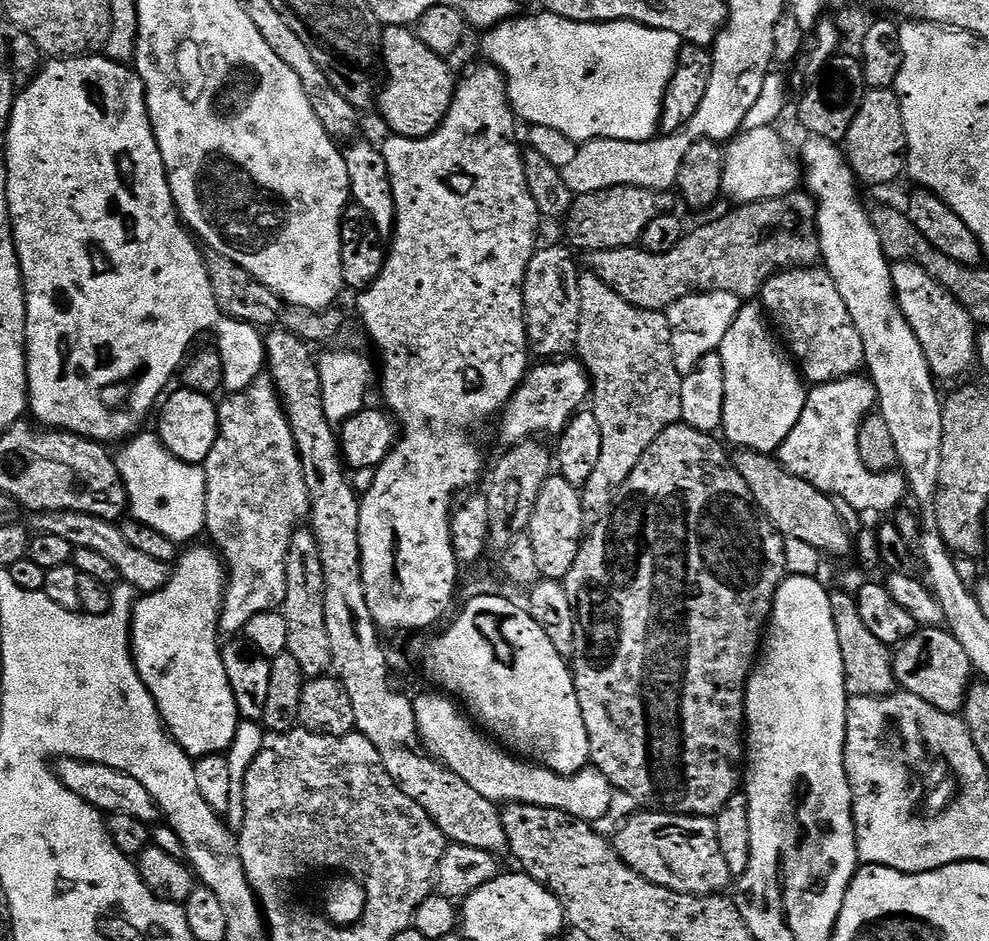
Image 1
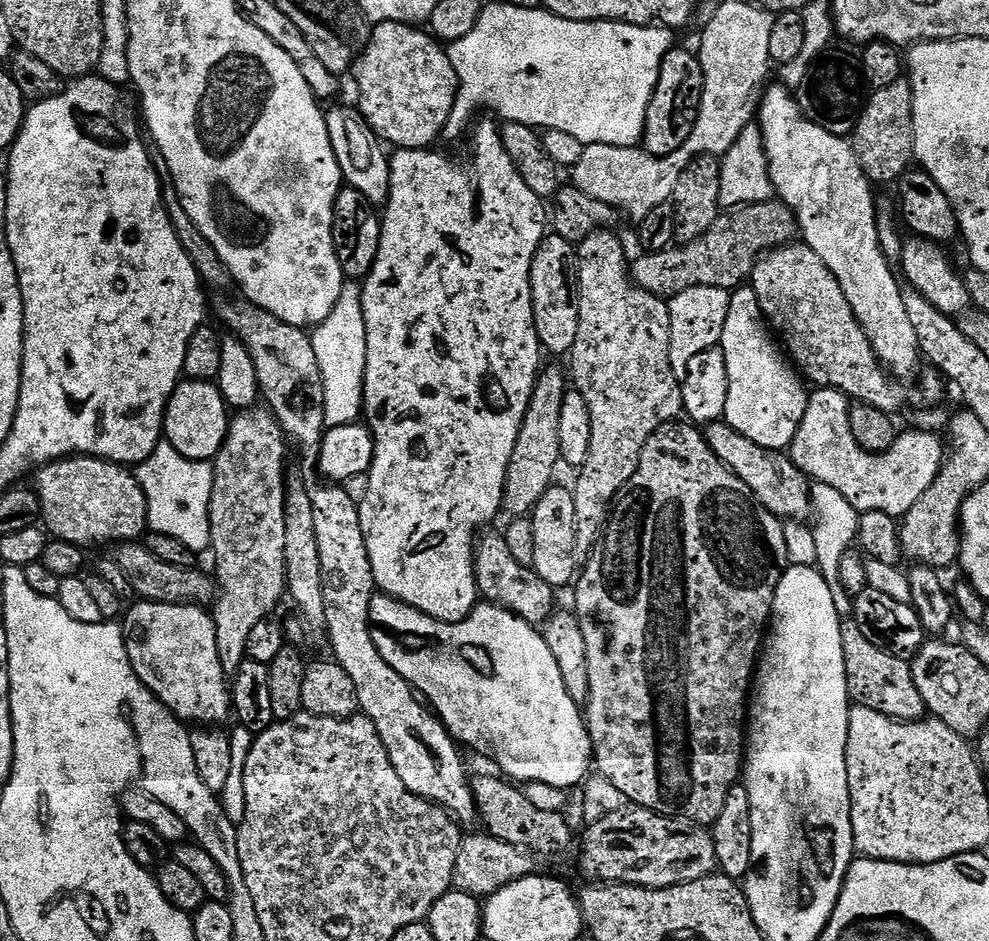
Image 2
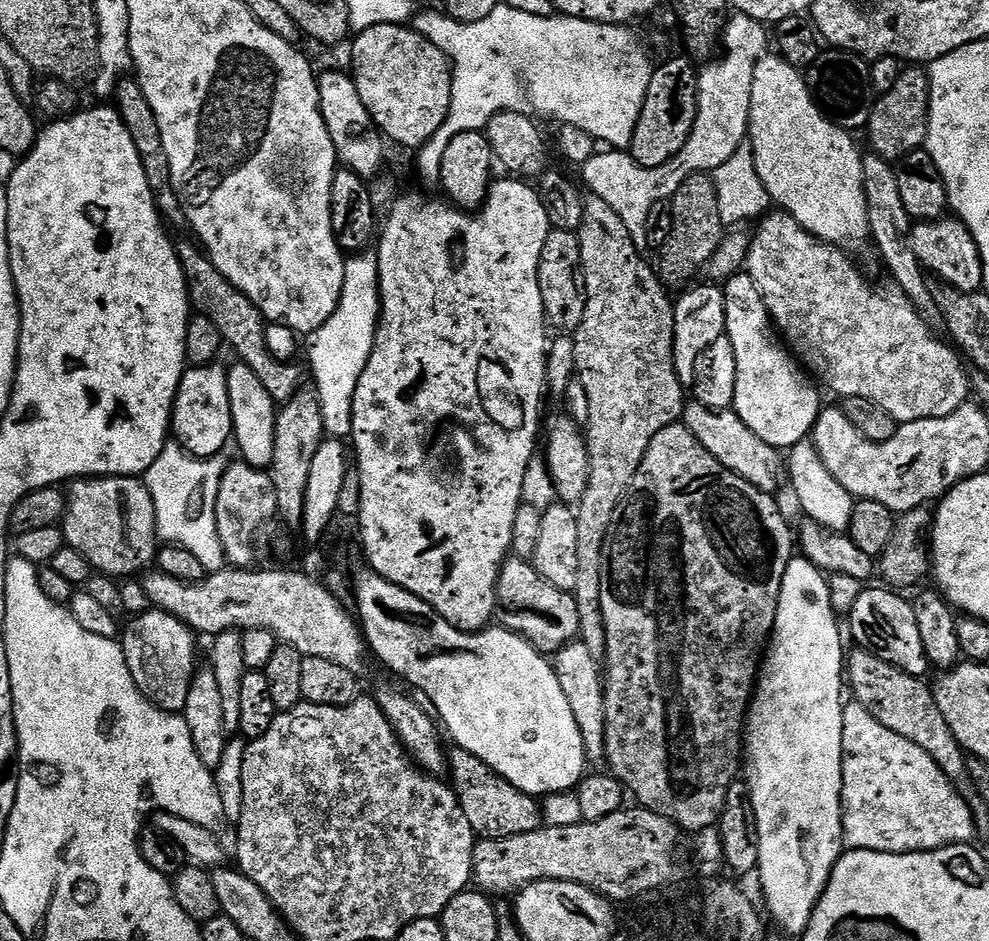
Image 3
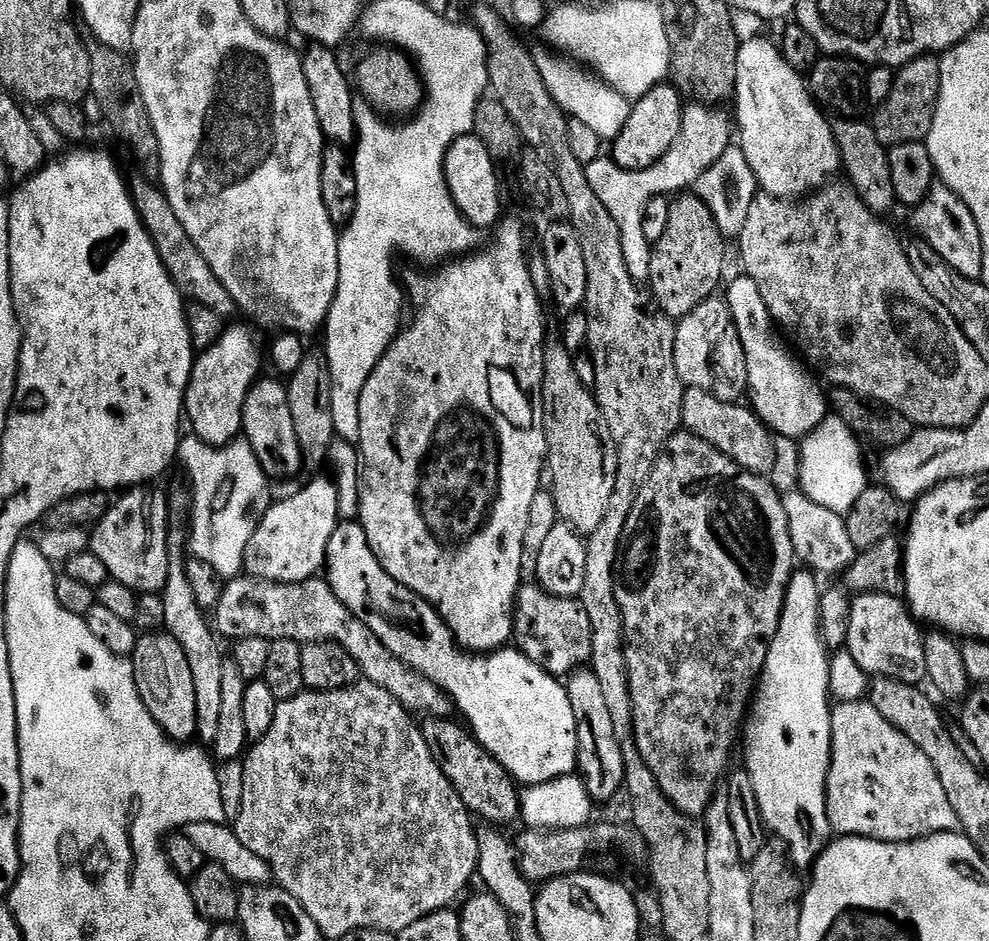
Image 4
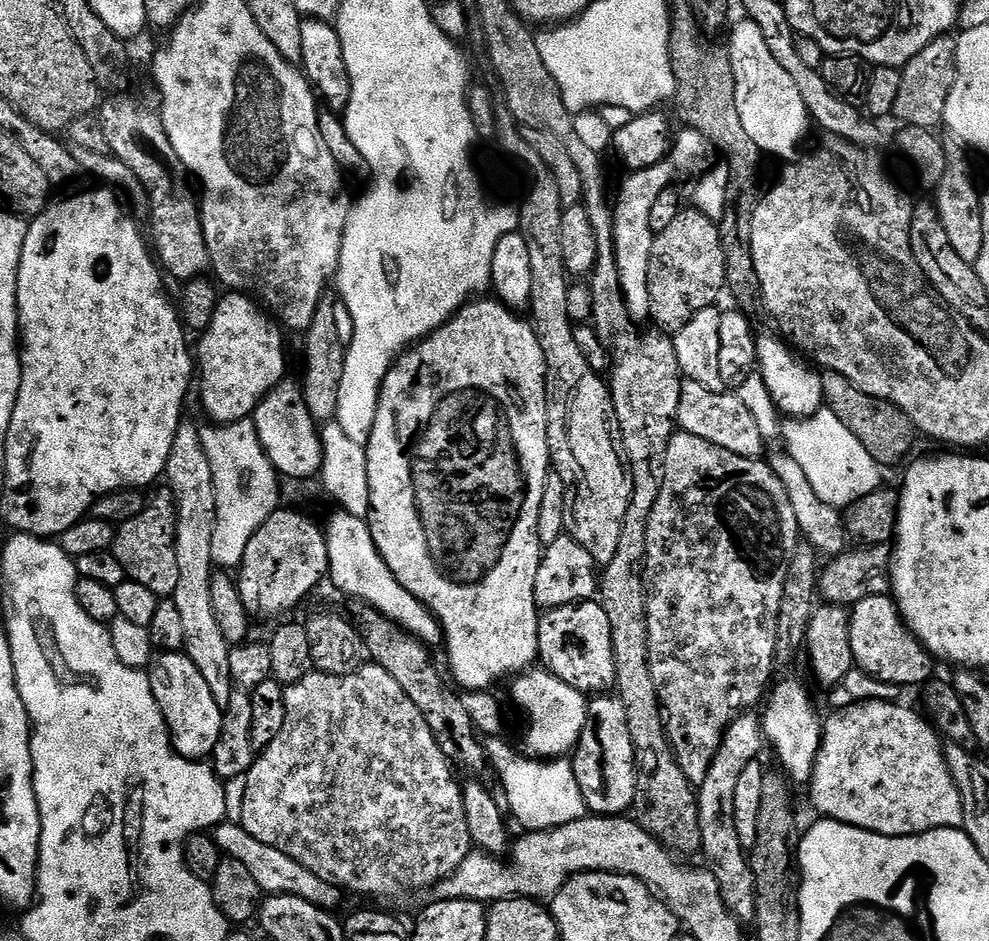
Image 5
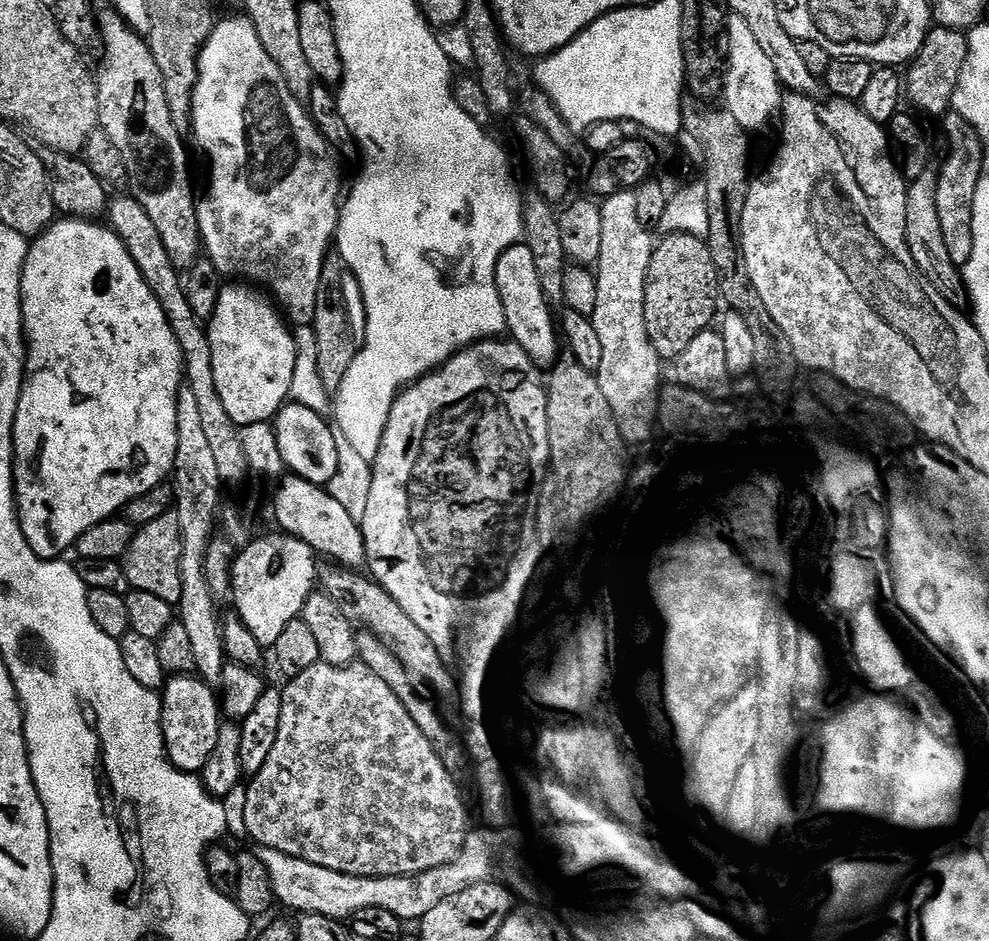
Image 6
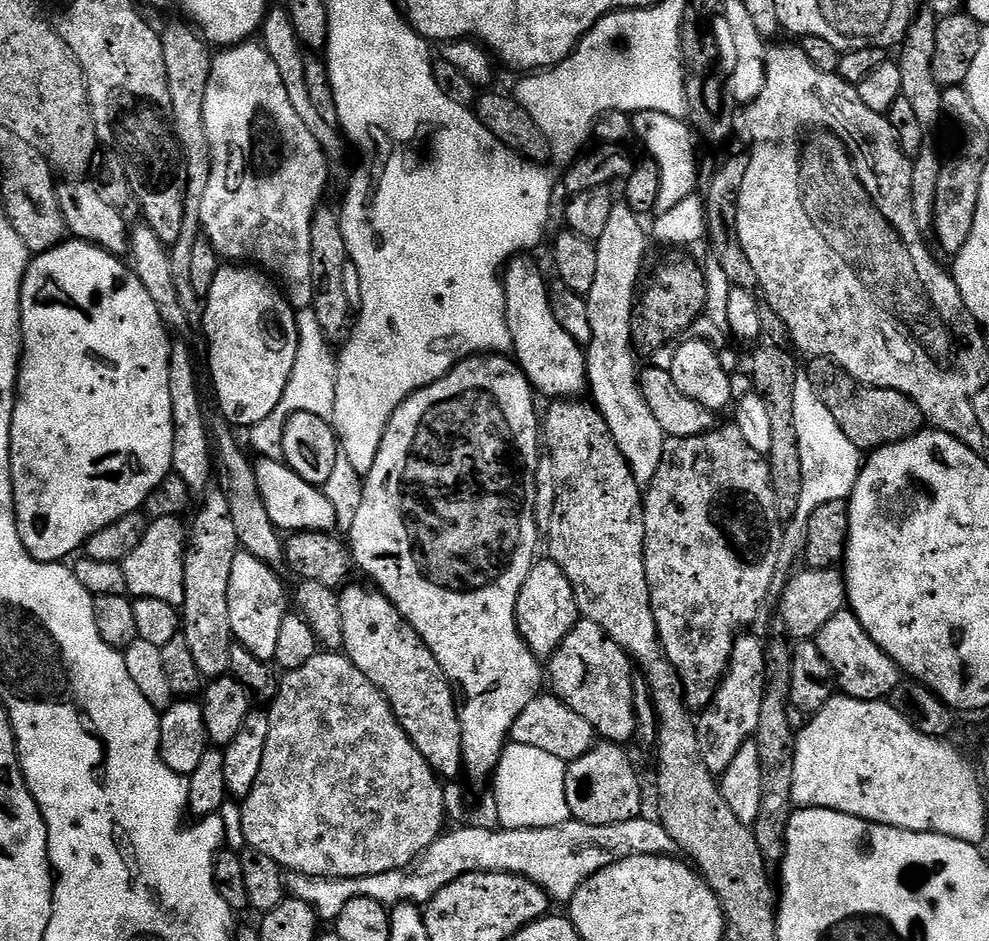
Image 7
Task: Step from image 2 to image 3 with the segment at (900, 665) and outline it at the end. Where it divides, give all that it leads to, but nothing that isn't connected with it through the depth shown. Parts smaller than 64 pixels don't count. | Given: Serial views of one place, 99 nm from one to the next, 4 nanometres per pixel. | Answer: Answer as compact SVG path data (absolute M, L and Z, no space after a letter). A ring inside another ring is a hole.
M856 648L846 656L846 684L850 692L852 688L851 699L855 703L861 704L882 722L886 730L894 730L894 734L910 738L914 746L922 746L953 782L967 777L967 755L954 734L950 734L950 726L946 726L946 718L942 718L942 710L938 710L938 702L927 679L906 674L898 670L898 666L882 662L882 658L870 654L865 648Z

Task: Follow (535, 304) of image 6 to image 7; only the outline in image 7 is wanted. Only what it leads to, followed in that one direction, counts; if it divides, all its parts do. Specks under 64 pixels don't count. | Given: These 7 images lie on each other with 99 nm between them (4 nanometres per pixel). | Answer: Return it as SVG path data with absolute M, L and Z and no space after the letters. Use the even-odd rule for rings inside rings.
M530 254L515 256L505 265L502 279L504 293L507 296L507 325L510 326L512 352L520 368L527 374L533 389L539 395L550 396L549 399L576 398L580 392L587 389L587 355L583 347L574 342L570 334L554 319L553 311L549 308L549 289L540 272L539 264Z

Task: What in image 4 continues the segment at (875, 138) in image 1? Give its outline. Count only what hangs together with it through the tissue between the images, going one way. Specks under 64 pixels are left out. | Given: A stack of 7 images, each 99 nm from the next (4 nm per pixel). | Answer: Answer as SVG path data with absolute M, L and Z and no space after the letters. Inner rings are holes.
M935 55L920 56L903 65L896 72L890 98L879 105L874 119L877 138L885 146L893 144L919 144L927 141L934 122L936 103L940 97L940 61Z

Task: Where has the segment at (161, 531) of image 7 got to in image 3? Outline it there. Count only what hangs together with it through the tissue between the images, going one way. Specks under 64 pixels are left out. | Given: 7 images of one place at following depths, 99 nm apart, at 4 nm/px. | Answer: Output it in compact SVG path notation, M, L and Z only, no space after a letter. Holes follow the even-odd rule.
M85 478L75 481L66 495L69 505L62 521L65 545L78 550L97 573L113 578L136 578L153 567L158 551L156 511L154 498L143 479Z

